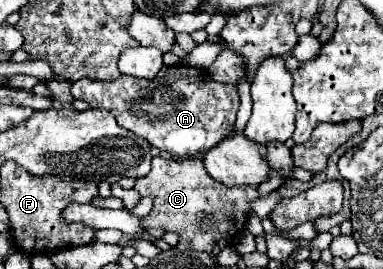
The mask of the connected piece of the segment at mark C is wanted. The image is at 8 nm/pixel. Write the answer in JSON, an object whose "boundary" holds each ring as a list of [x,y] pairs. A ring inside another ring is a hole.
{"boundary":[[[152,158],[152,170],[148,176],[136,178],[134,190],[140,196],[154,196],[154,208],[144,218],[144,228],[162,228],[178,232],[180,236],[180,252],[194,248],[194,250],[212,250],[214,244],[222,238],[232,238],[238,232],[238,226],[246,226],[252,212],[252,200],[258,200],[258,186],[256,188],[240,188],[240,186],[226,186],[218,180],[212,180],[202,164],[202,158]],[[200,214],[214,214],[216,224],[212,230],[202,232],[196,226],[196,216]]]}

